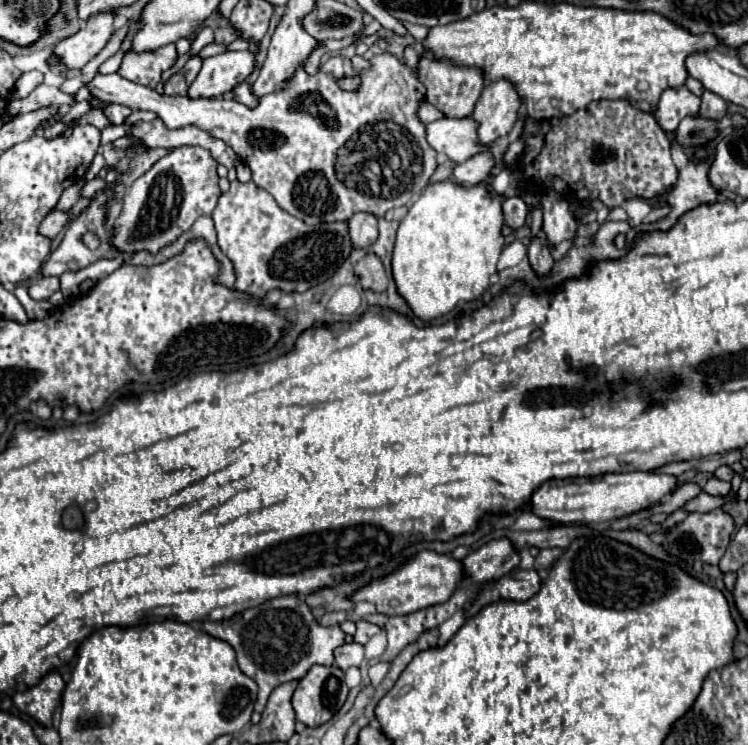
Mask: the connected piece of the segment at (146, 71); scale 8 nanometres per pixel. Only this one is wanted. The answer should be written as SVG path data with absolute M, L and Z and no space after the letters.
M165 45L161 49L149 51L149 53L125 53L119 75L139 83L139 85L147 85L151 89L157 87L157 83L161 81L163 71L167 71L177 59L177 51L175 45Z

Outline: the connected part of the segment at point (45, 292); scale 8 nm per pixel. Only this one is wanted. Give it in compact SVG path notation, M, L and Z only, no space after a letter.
M41 277L39 281L35 281L31 287L29 287L29 295L37 301L43 301L43 299L49 299L55 291L59 291L61 285L59 285L59 277Z

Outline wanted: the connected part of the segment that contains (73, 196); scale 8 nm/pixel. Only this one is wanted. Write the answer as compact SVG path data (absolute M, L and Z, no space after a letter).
M79 183L71 185L71 187L61 195L61 201L57 203L57 209L69 211L69 209L71 209L79 199L81 199L81 187L83 187L83 185L79 185Z

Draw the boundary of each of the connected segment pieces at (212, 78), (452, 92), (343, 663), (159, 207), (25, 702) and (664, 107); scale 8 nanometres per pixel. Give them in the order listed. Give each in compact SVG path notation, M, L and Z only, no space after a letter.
M225 51L203 61L195 81L189 85L189 99L213 99L231 91L237 83L245 81L255 69L253 51Z
M425 51L417 63L417 77L427 87L427 101L435 105L445 117L467 117L473 113L477 99L485 87L485 77L477 67L461 67L449 59L439 59L431 51Z
M345 643L341 647L335 649L335 665L341 667L343 671L347 671L349 667L359 667L363 663L365 655L363 655L363 645L359 643Z
M199 145L171 149L169 155L141 175L123 197L121 213L113 223L113 247L125 255L133 255L141 249L147 253L159 253L165 245L171 245L183 235L195 219L213 213L221 195L217 181L217 161L207 149Z
M57 671L47 673L39 685L13 695L13 703L21 713L31 715L37 723L45 725L45 729L53 727L53 711L59 705L61 693L65 689L65 681Z
M681 85L677 89L663 91L659 99L659 107L653 113L653 117L657 119L663 131L675 131L681 119L695 115L699 111L699 105L701 99L693 95L685 85Z

